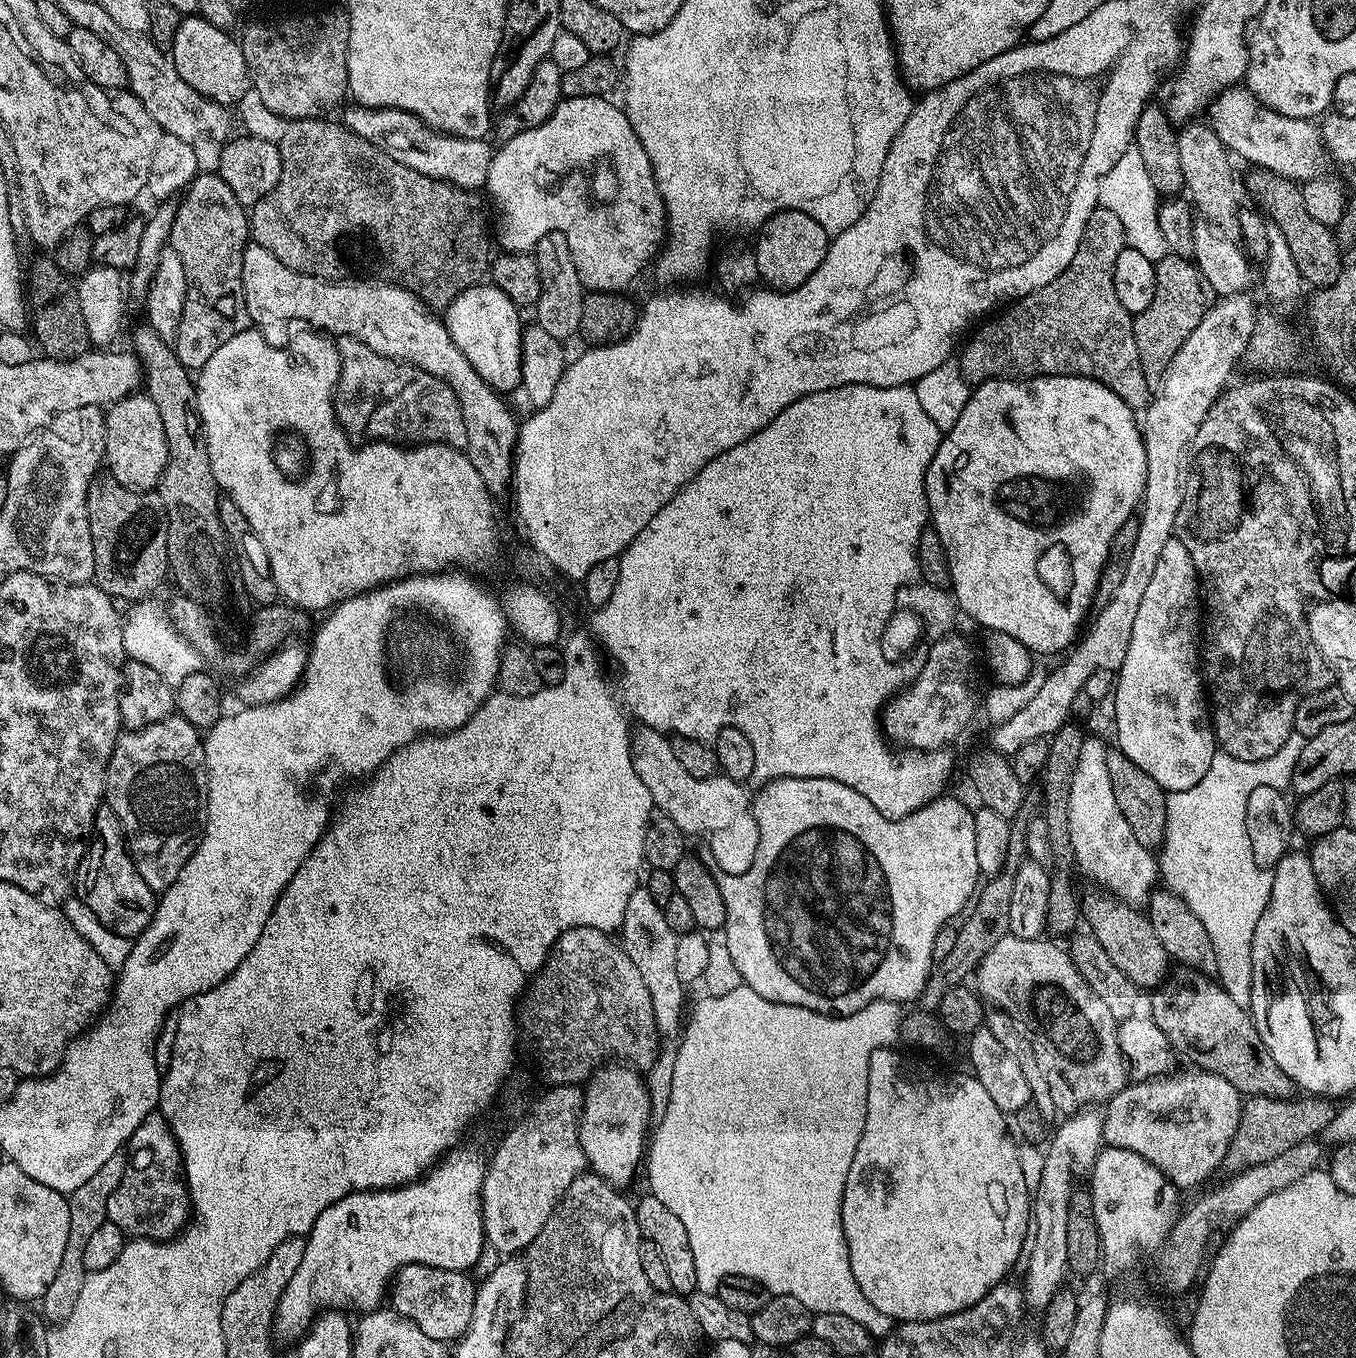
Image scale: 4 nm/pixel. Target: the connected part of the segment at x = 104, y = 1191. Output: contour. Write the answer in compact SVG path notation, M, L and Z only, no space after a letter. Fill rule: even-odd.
M120 1154L110 1158L87 1182L82 1182L82 1186L78 1186L78 1190L74 1190L68 1196L70 1235L66 1237L66 1250L62 1254L58 1274L54 1274L54 1282L50 1282L46 1294L42 1297L42 1305L44 1304L42 1316L45 1321L65 1320L70 1310L74 1308L74 1302L78 1300L78 1294L82 1291L82 1282L86 1275L82 1266L82 1253L86 1250L86 1241L94 1235L94 1230L98 1230L98 1226L102 1226L107 1221L106 1202L110 1202L110 1194L114 1194L114 1190L118 1190L118 1182L122 1182L124 1161L125 1157Z

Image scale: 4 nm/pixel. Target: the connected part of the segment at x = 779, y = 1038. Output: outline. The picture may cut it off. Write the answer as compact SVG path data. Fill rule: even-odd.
M746 986L732 988L721 996L708 996L696 1004L692 1021L687 1021L678 1044L674 1062L674 1086L670 1086L670 1102L658 1118L657 1126L646 1148L647 1191L686 1230L690 1238L690 1250L694 1254L694 1266L698 1274L697 1289L715 1293L717 1286L728 1276L745 1276L765 1284L769 1293L777 1296L793 1296L809 1310L839 1310L848 1318L857 1318L856 1304L863 1305L865 1298L850 1270L850 1258L846 1238L842 1230L840 1207L846 1174L850 1162L854 1162L854 1150L858 1150L858 1138L862 1138L862 1126L866 1126L866 1094L868 1093L868 1067L870 1054L879 1048L895 1045L896 1035L902 1032L901 1005L894 1000L875 1000L862 1010L849 1016L829 1016L822 1012L806 1010L802 1006L790 1006L770 1002L762 994L754 994Z

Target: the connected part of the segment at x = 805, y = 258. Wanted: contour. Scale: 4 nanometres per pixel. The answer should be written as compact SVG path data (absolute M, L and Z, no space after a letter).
M798 210L774 214L758 229L755 236L757 274L763 283L768 283L765 285L769 289L777 292L789 292L802 286L802 282L806 282L806 278L810 278L810 274L822 266L830 243L826 230L822 230L822 226L818 226L810 214L802 214Z

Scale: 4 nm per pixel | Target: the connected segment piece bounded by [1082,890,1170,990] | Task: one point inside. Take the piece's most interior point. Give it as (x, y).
(1123, 930)

